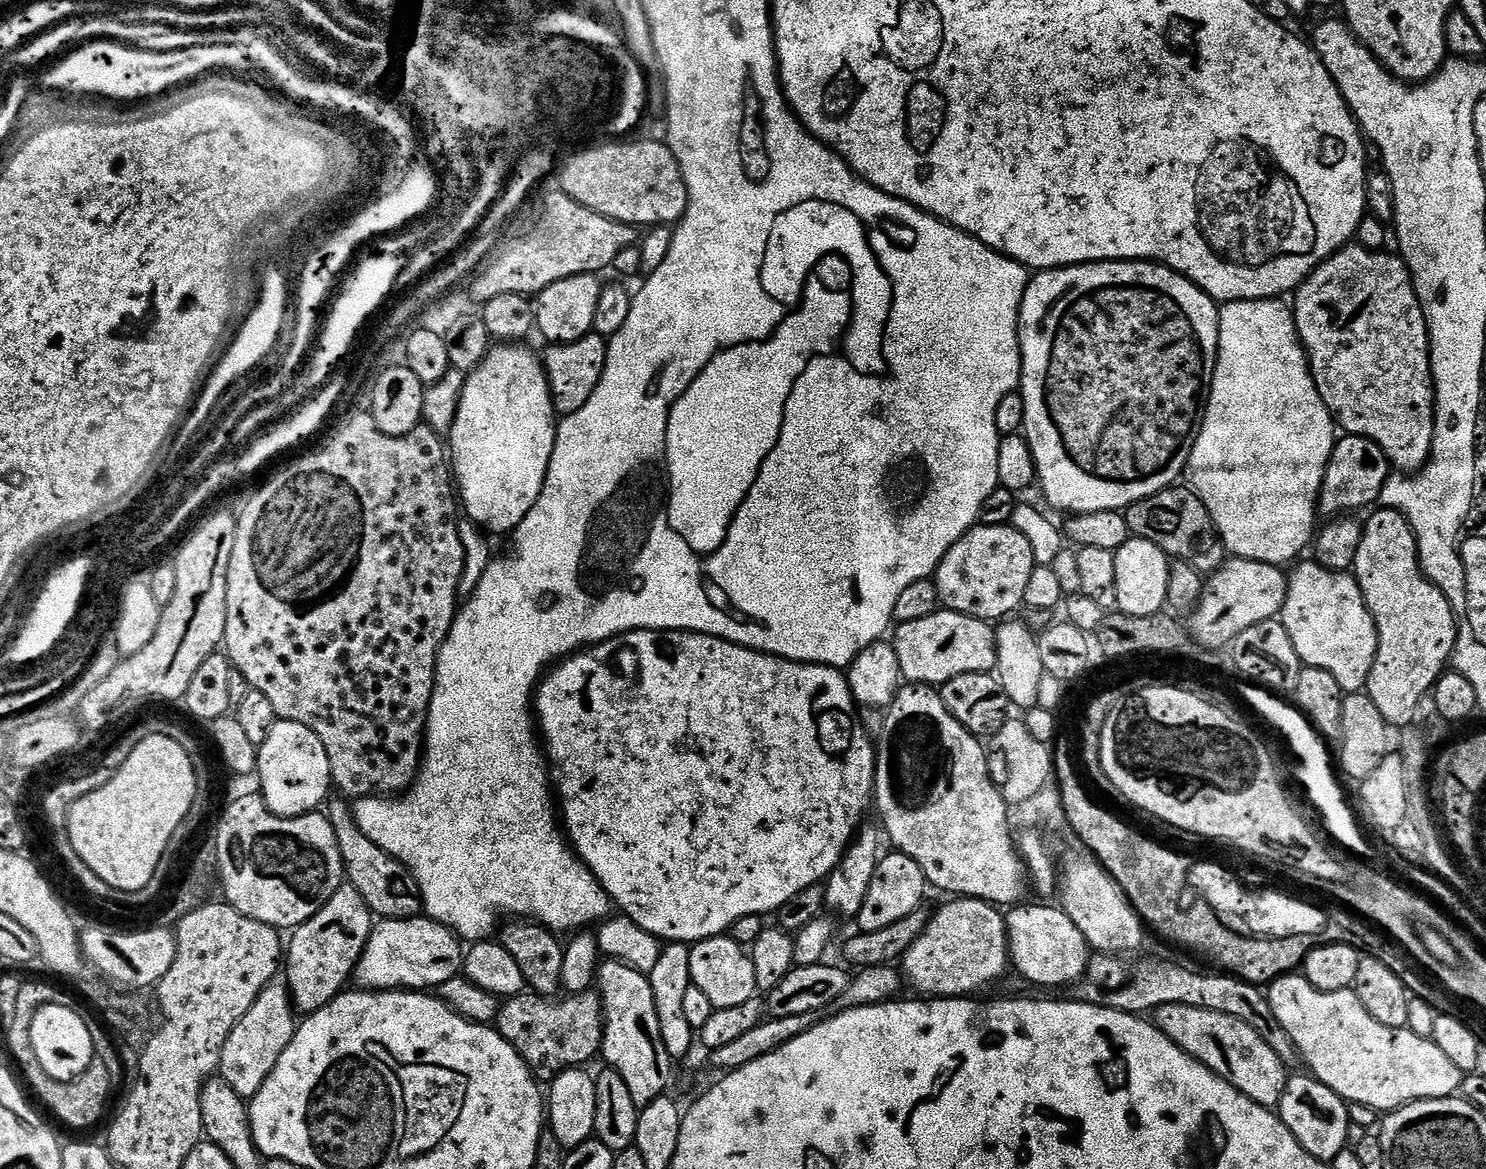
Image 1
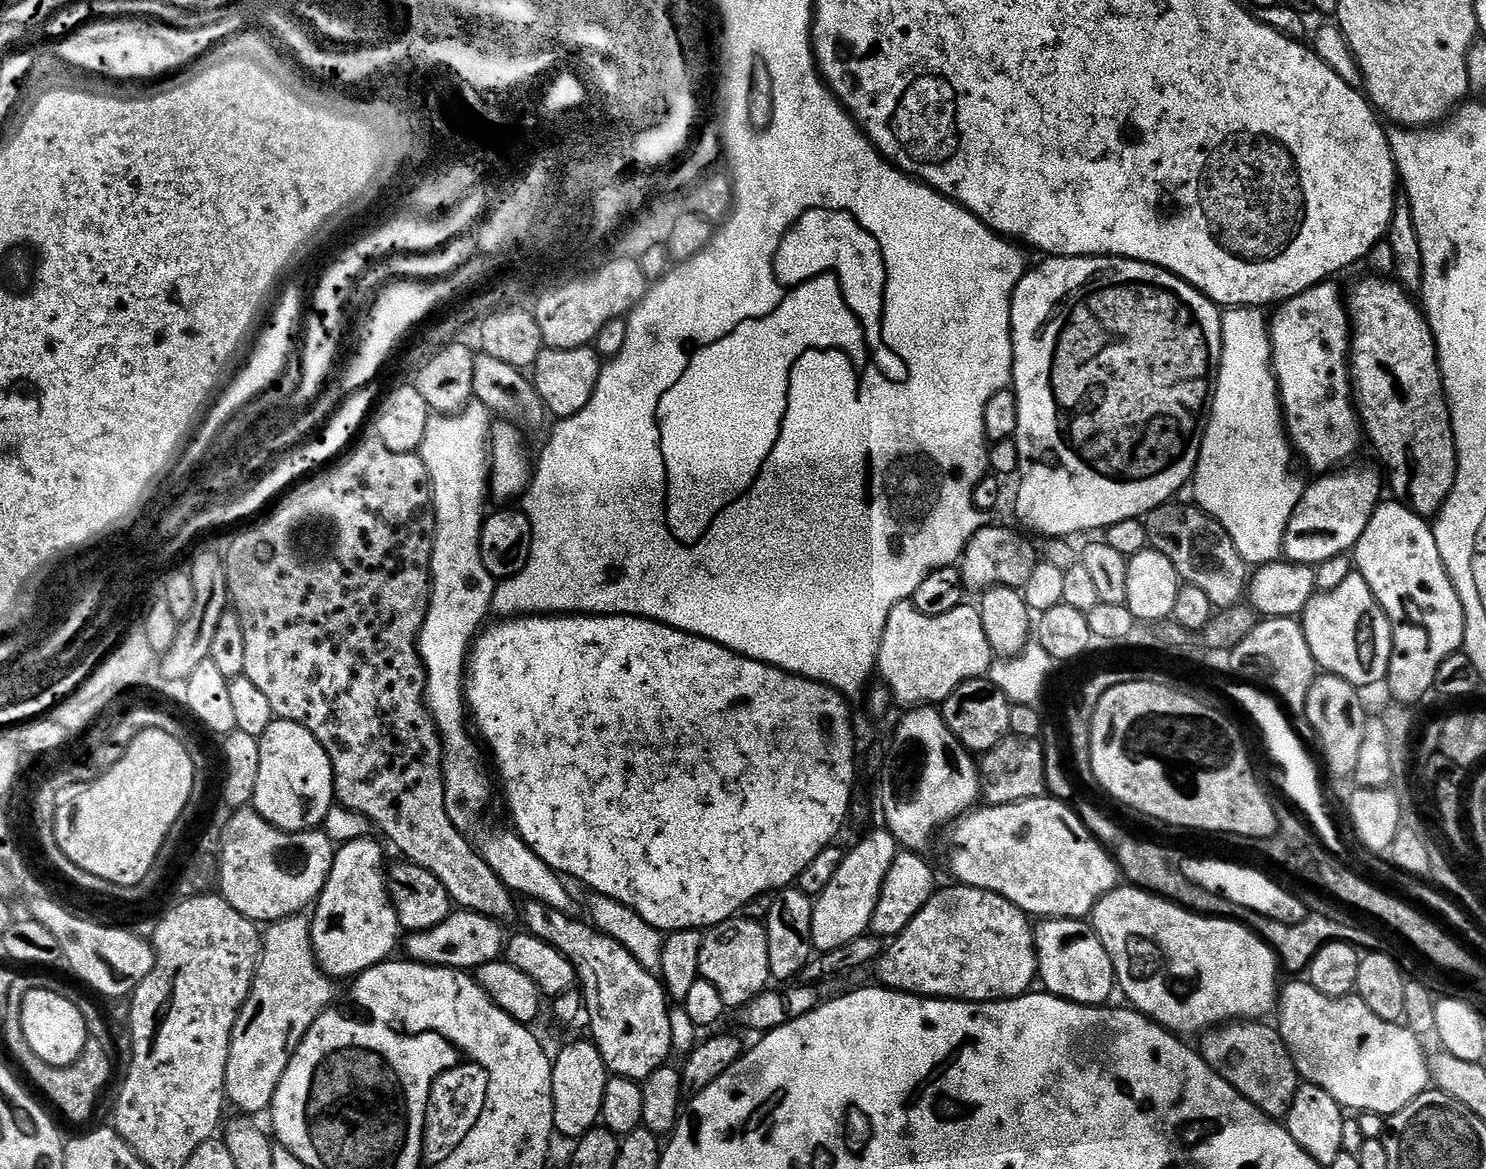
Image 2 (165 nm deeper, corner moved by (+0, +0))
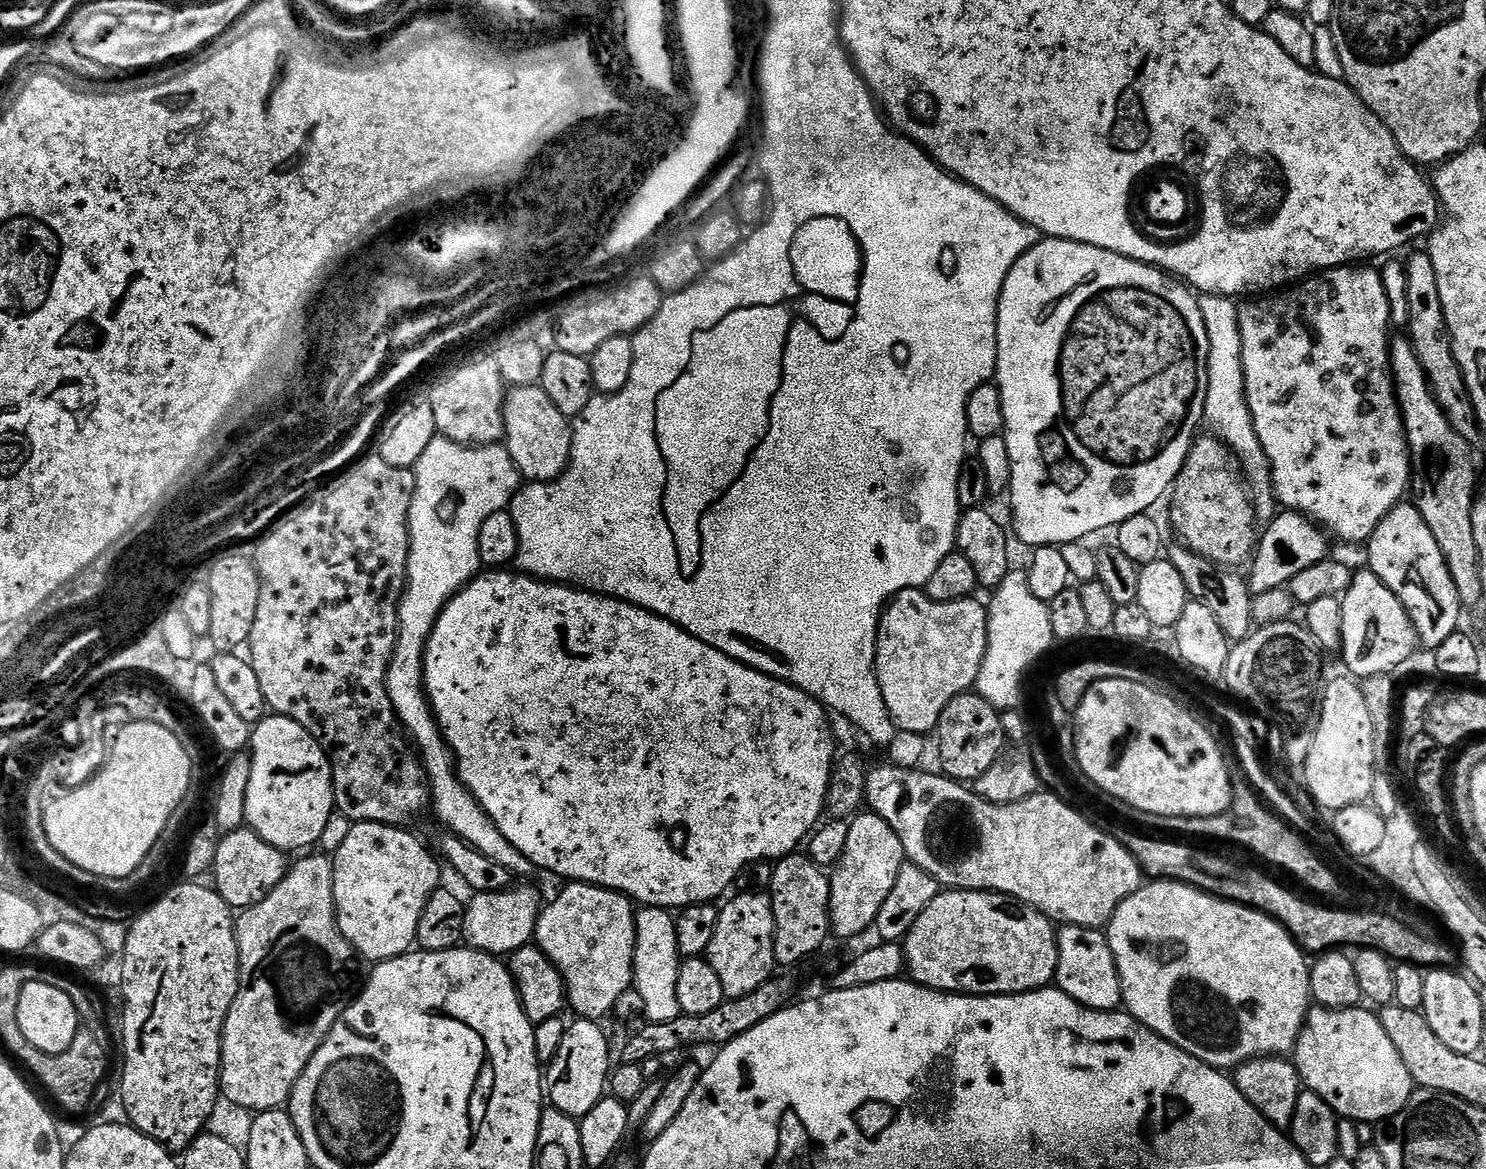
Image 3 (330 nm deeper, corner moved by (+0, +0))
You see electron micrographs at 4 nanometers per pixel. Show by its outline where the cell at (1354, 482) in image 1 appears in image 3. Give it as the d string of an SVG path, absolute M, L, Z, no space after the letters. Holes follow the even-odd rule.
M1281 511L1267 521L1268 528L1259 533L1258 543L1251 557L1252 573L1247 573L1248 587L1252 595L1266 594L1266 590L1274 590L1291 585L1292 580L1302 570L1314 566L1318 562L1329 559L1328 543L1330 537L1323 528L1317 526L1301 512Z

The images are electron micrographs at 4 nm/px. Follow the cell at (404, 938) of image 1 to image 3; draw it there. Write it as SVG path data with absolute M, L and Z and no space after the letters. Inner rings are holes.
M513 886L500 892L478 892L467 901L464 910L463 943L479 952L507 958L514 950L533 943L542 899L532 888Z

